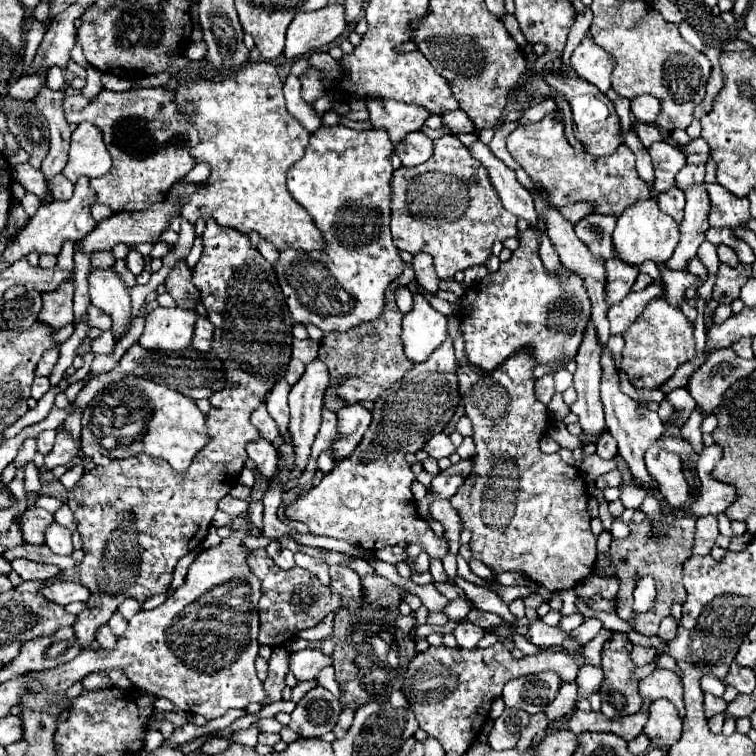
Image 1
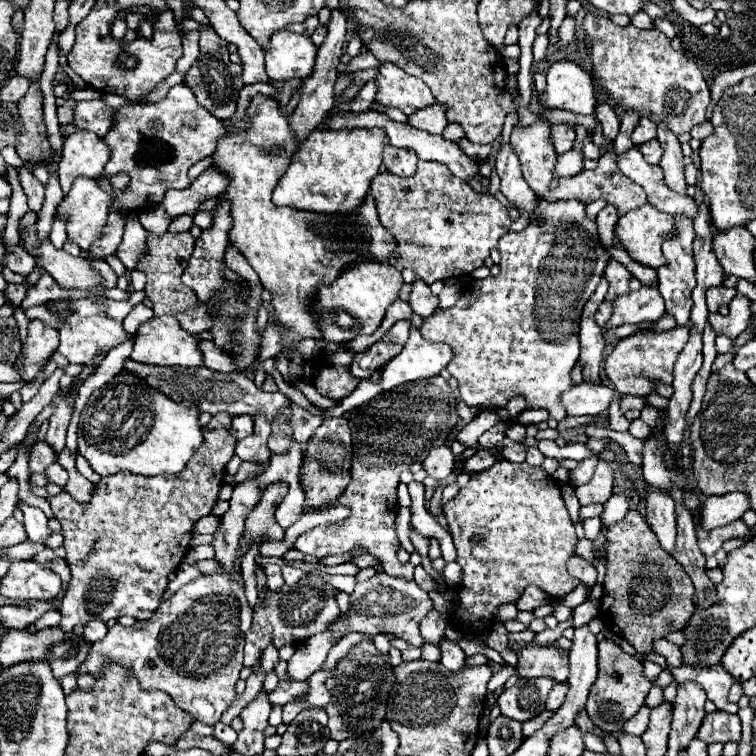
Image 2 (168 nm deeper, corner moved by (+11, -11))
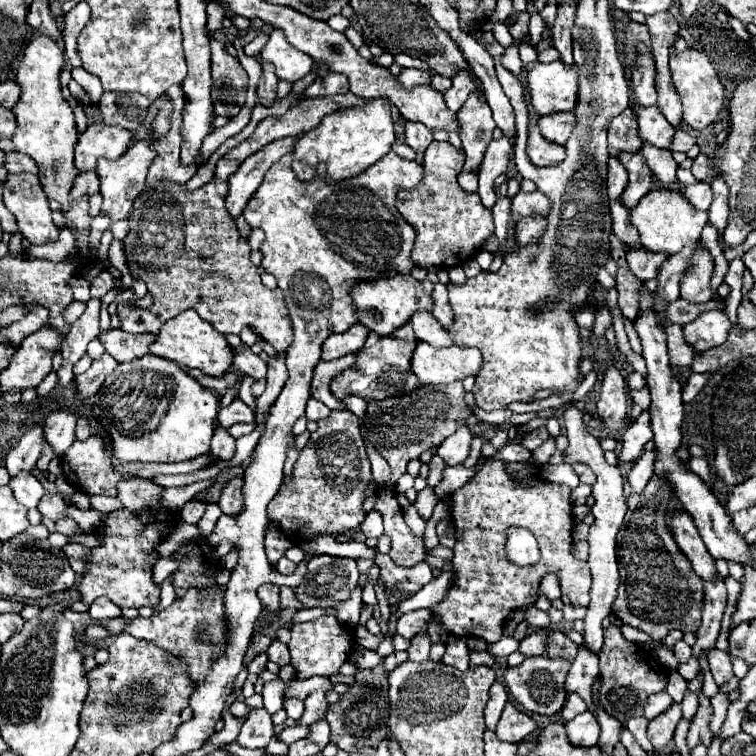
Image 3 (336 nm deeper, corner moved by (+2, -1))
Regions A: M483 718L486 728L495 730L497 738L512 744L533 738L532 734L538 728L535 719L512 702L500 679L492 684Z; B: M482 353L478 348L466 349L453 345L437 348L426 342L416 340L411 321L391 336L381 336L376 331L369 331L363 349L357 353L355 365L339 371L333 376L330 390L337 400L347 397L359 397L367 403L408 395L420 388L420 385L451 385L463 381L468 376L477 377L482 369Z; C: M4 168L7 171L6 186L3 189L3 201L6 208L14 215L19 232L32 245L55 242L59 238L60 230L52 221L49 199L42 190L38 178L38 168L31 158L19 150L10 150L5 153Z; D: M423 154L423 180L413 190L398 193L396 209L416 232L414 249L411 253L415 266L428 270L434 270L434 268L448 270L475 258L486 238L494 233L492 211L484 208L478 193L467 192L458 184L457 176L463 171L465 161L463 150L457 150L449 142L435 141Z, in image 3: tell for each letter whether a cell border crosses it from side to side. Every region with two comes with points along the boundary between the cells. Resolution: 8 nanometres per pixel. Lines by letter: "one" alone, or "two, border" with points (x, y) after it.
A: two, border (510, 700), (504, 705), (495, 729)
B: two, border (417, 341), (411, 357), (410, 367), (421, 384)
C: two, border (7, 173), (18, 173), (21, 170), (28, 170), (37, 174)
D: one

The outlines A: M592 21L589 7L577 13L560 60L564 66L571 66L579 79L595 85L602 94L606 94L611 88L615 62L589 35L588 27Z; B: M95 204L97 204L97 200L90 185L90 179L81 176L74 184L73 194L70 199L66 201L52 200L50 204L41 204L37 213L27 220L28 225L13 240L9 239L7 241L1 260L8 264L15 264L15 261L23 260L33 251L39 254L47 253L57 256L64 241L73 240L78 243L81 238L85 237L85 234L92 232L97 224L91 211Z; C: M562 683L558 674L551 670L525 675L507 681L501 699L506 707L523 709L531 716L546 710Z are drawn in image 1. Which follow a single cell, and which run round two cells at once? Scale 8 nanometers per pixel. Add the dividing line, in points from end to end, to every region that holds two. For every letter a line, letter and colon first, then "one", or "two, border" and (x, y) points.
A: two, border (588, 35), (573, 48), (570, 55), (571, 65)
B: one
C: one

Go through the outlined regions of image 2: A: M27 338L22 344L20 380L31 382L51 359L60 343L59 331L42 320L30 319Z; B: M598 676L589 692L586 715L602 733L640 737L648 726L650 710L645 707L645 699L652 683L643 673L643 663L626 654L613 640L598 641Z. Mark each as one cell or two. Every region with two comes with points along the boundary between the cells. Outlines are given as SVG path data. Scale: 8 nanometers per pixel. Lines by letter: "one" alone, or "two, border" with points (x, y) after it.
A: one
B: two, border (644, 705), (622, 726), (618, 733)

